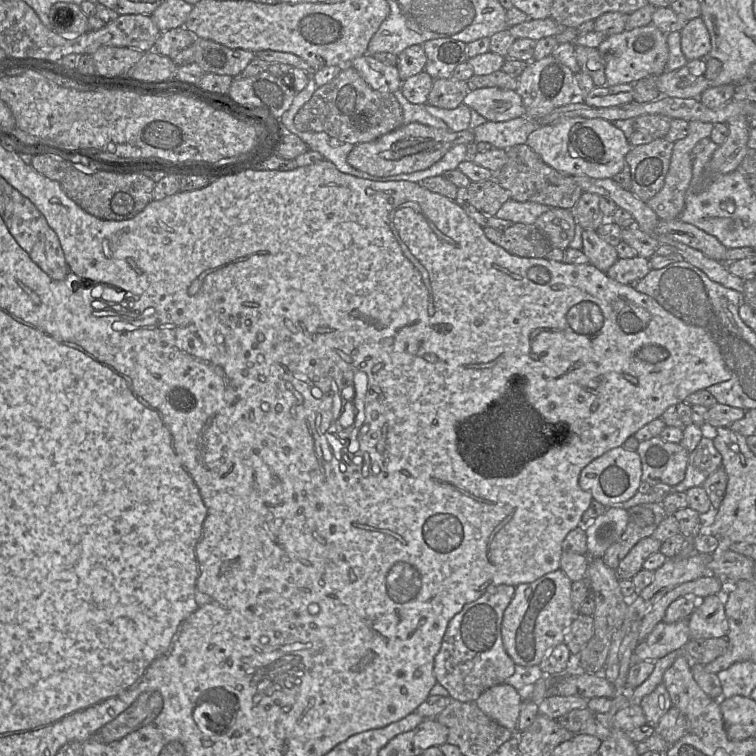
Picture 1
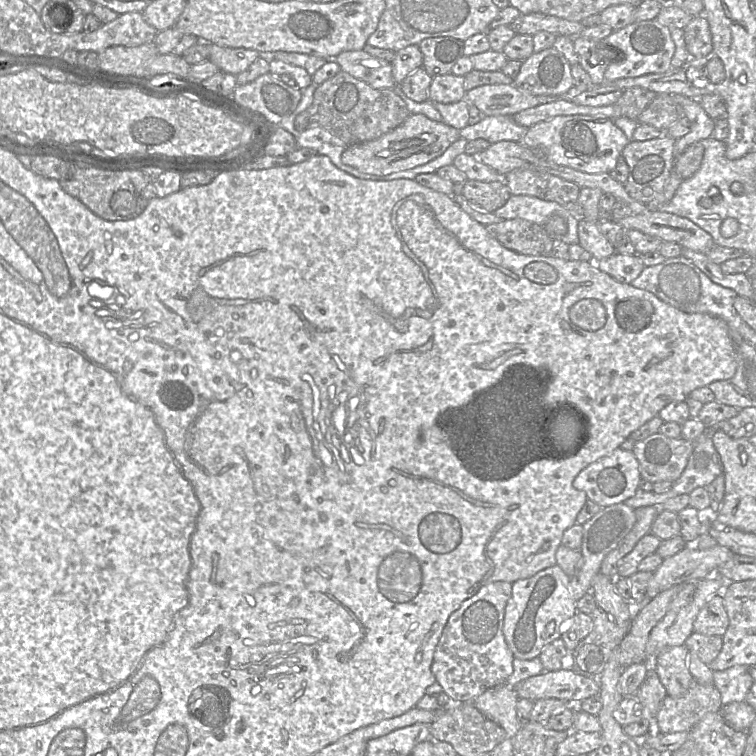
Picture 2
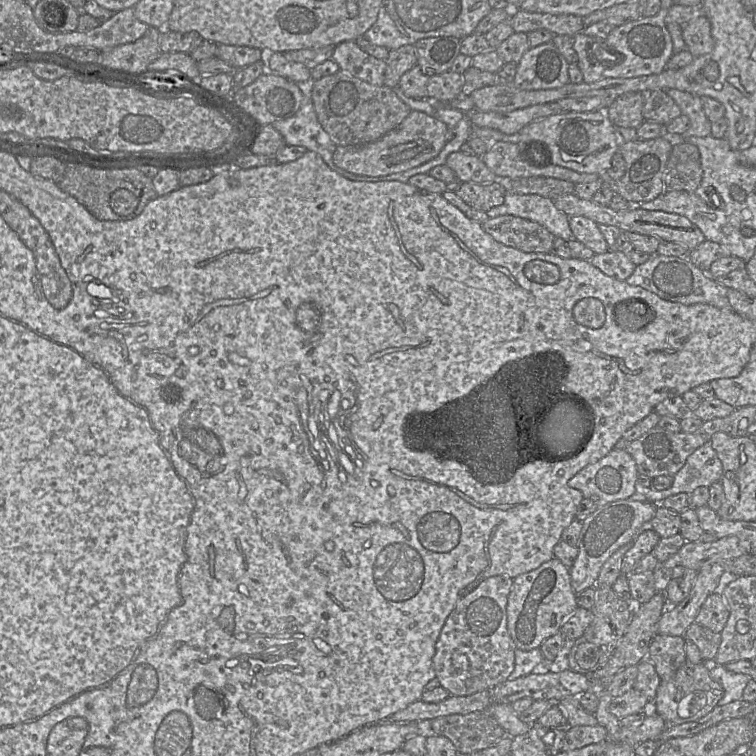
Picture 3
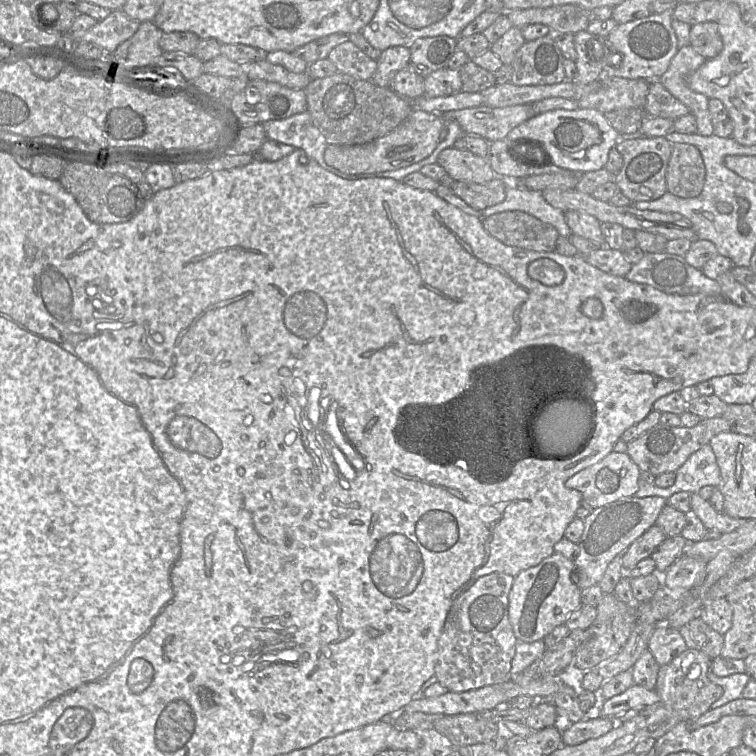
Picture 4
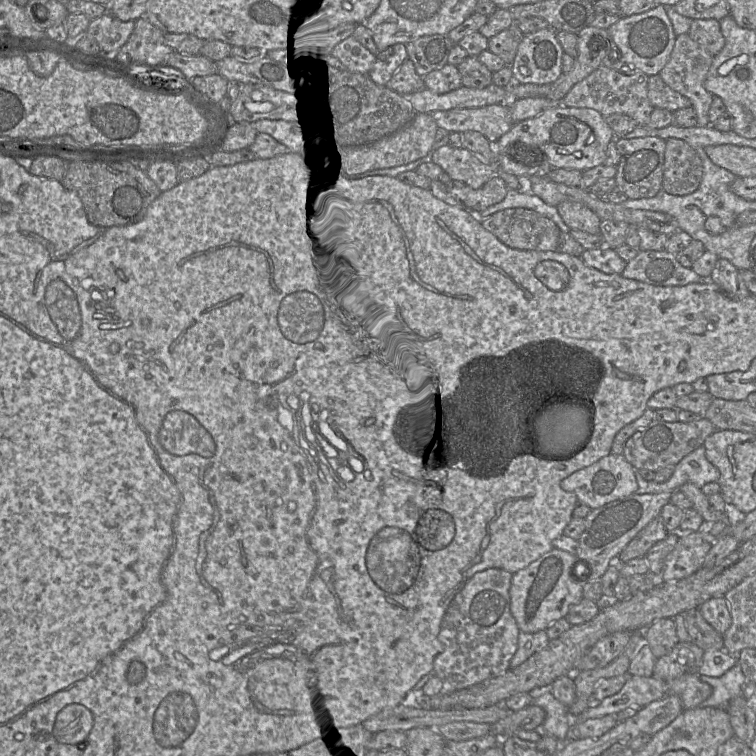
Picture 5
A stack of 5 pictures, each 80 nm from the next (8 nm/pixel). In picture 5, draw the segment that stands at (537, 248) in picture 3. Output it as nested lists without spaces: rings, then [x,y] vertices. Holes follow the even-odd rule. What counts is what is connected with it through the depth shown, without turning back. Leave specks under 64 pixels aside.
[[[508,208],[481,222],[503,244],[518,250],[556,251],[561,234],[547,217],[528,208]]]

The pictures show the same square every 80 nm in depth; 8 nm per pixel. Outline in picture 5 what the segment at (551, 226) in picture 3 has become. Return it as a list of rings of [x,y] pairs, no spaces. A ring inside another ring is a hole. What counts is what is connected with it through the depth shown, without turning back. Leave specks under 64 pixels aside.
[[[508,189],[507,195],[500,203],[494,204],[486,210],[474,213],[474,218],[480,223],[494,213],[508,208],[528,208],[553,221],[561,232],[569,232],[570,229],[560,217],[557,208],[544,203],[536,195],[521,190]]]

